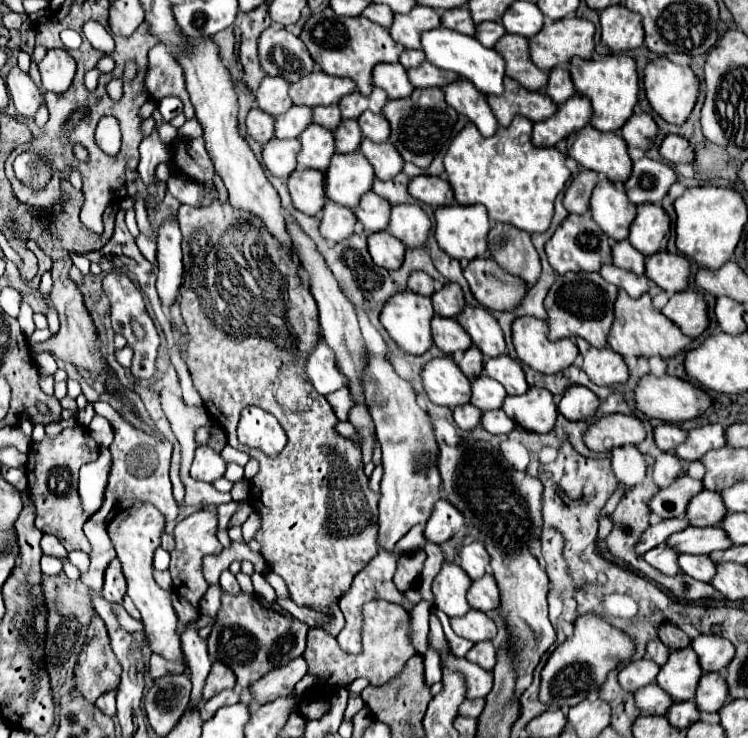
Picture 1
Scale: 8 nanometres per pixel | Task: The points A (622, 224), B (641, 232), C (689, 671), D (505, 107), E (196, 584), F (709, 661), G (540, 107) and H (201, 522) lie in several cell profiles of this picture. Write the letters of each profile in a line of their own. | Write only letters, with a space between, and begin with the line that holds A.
A
B
C
D G
E H
F

